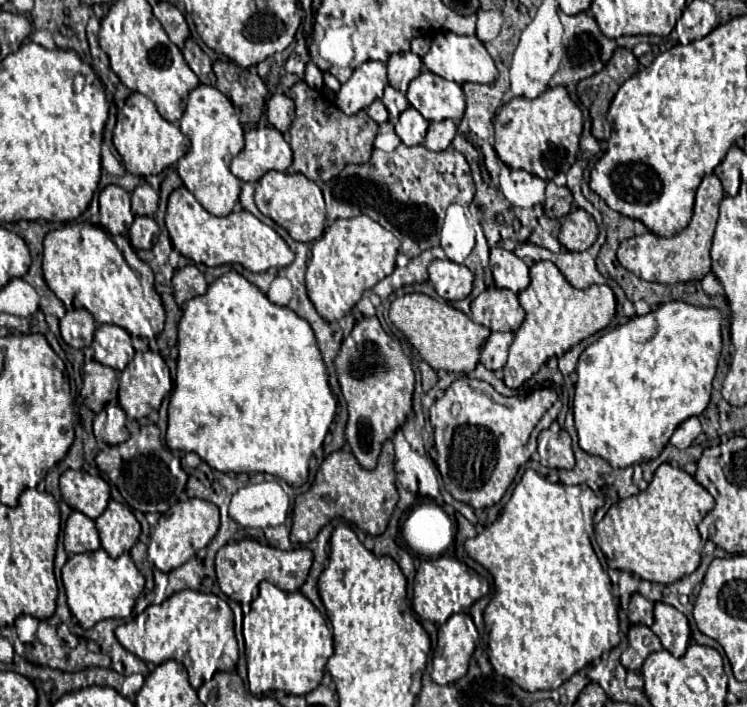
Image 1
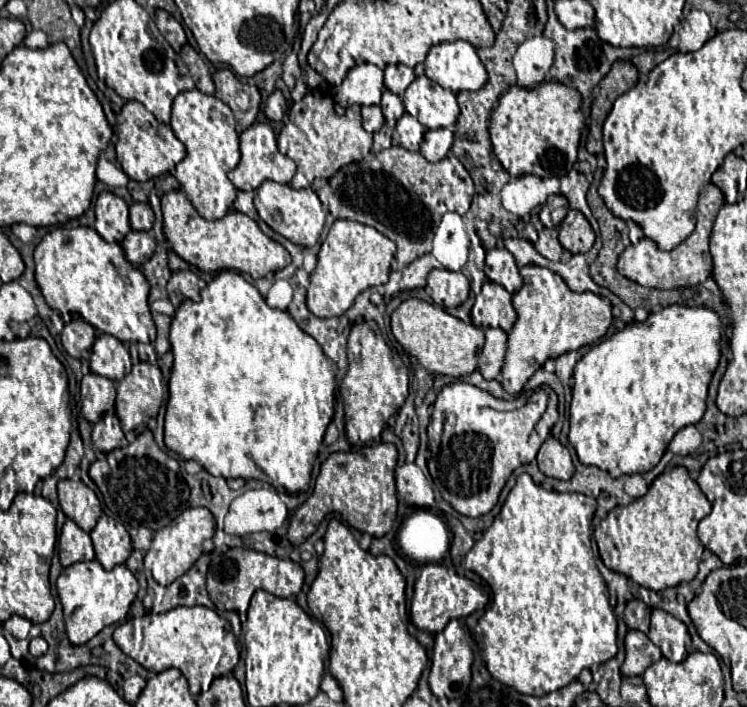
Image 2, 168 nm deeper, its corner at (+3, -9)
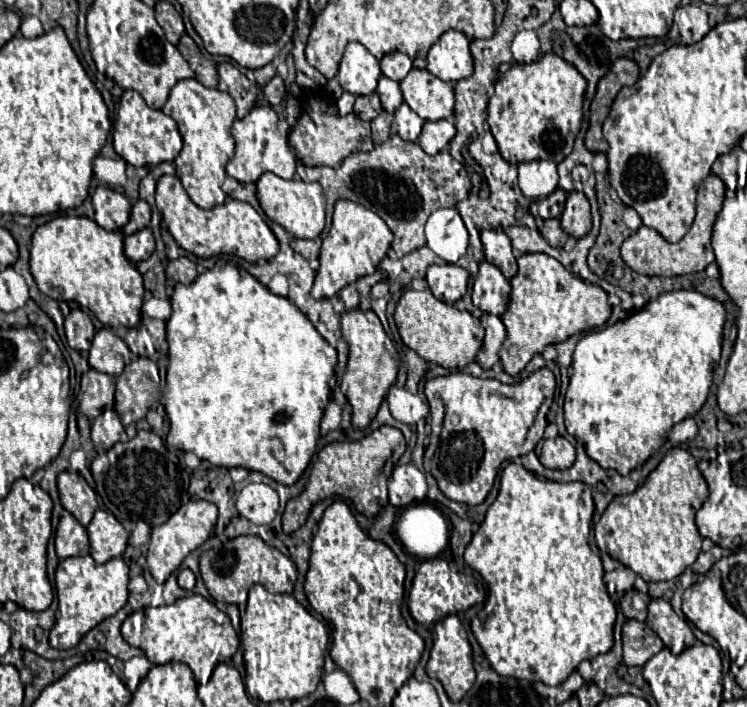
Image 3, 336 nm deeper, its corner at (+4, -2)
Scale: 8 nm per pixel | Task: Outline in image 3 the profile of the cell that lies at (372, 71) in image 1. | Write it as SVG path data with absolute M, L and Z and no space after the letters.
M352 42L346 46L336 78L346 92L364 96L376 90L380 74L380 62L362 44Z

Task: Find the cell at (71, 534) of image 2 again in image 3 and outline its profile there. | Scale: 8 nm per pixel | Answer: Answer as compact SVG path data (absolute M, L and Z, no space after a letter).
M62 512L54 540L56 540L56 554L60 558L84 556L90 550L86 528L70 512Z

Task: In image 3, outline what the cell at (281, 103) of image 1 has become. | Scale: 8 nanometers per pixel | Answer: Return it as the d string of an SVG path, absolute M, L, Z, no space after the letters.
M276 74L276 76L266 84L266 88L264 88L264 98L266 98L272 106L276 106L276 104L282 102L284 96L286 96L286 84L284 84L284 80Z

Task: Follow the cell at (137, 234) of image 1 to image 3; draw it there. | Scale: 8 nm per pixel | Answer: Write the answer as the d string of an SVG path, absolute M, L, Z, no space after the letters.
M144 228L132 236L124 238L124 254L130 262L142 262L154 252L154 236L150 228Z

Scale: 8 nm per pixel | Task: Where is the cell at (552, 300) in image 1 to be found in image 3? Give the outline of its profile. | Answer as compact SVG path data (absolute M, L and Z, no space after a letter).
M536 252L518 258L518 274L510 280L512 292L502 322L508 338L500 348L500 360L510 376L518 376L534 354L540 354L548 344L558 344L574 334L600 328L610 318L608 294L576 274L568 272L556 258Z

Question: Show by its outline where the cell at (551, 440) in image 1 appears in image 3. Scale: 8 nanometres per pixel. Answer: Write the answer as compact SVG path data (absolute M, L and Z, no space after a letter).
M562 436L544 440L540 462L546 468L566 470L566 468L570 468L574 464L574 446L566 438L562 438Z

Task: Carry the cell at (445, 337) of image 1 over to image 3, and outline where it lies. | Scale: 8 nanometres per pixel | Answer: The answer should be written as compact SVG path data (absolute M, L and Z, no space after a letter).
M428 288L420 292L406 290L396 306L394 320L408 348L418 352L424 360L440 364L448 370L462 370L468 364L472 364L484 338L484 330L478 318L474 318L466 310L458 310L450 304L436 300Z

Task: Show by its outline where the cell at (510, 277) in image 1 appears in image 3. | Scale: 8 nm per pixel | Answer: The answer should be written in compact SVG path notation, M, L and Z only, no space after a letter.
M482 230L480 238L482 238L482 248L484 248L486 260L492 262L494 266L498 266L502 270L502 274L510 280L518 270L516 258L512 254L510 238L502 230Z

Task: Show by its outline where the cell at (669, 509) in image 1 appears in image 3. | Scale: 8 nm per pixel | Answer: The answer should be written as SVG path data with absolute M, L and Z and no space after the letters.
M672 448L664 456L664 460L650 472L644 484L636 488L636 492L626 496L616 496L608 504L600 520L593 525L596 544L601 552L620 560L624 566L632 568L646 582L662 582L678 578L688 566L696 562L696 556L701 552L703 538L694 524L694 514L700 510L706 498L708 498L708 486L698 470L694 456L688 450Z

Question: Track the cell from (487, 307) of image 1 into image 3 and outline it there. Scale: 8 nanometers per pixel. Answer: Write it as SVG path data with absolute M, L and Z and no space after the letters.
M482 260L478 276L472 288L472 302L482 312L502 316L508 308L510 298L510 282L504 278L498 266Z

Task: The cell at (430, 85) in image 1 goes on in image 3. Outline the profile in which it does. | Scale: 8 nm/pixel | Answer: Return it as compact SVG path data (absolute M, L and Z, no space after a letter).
M412 68L400 82L404 102L422 120L444 120L454 114L452 84L436 78L428 70Z

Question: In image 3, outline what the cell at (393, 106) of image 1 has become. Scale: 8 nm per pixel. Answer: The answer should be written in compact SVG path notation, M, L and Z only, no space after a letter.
M380 76L380 82L378 82L378 88L376 88L378 96L380 96L380 102L382 102L382 108L388 112L388 114L394 114L394 110L404 102L402 100L402 92L400 92L400 84L386 78L386 76Z

